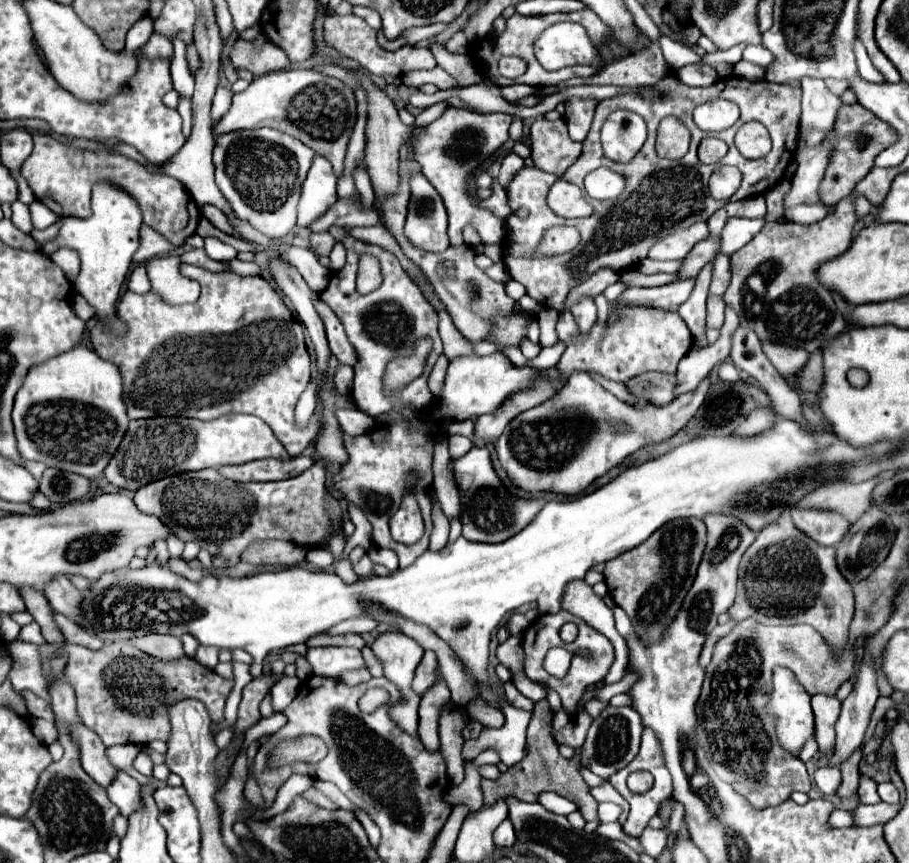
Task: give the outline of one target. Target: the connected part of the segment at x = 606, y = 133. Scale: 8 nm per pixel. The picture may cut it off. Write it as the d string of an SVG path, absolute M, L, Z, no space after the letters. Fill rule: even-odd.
M619 109L611 113L601 129L601 143L603 151L609 159L627 163L631 161L647 139L647 125L641 115Z

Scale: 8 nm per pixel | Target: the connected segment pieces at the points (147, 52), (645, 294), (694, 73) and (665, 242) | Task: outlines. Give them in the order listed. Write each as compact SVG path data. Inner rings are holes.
M153 33L149 37L149 41L139 47L139 53L147 59L171 59L173 57L173 45L165 35Z
M695 277L685 279L685 281L675 281L663 287L629 287L613 303L635 303L635 305L677 311L677 307L689 299L693 287L695 287Z
M695 63L695 65L685 65L681 69L675 71L675 75L687 83L689 87L709 87L717 81L717 71L709 65L703 65L703 63ZM703 81L709 81L709 83L703 83Z
M695 223L693 227L689 227L685 231L675 231L673 235L667 235L659 243L655 243L649 251L649 259L657 259L657 261L683 259L695 243L699 243L707 237L709 237L707 223Z

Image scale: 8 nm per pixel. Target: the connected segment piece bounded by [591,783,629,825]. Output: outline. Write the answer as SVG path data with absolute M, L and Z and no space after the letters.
M605 783L605 785L601 785L601 787L593 787L591 791L593 791L593 797L595 797L597 801L613 801L613 803L617 803L617 805L623 807L623 815L619 817L619 823L623 825L625 819L627 819L627 815L629 815L629 803L627 803L609 783Z

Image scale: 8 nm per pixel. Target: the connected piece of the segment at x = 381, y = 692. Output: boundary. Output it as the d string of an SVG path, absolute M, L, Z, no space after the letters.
M369 689L359 701L359 709L363 713L371 713L371 711L375 711L379 705L383 705L387 701L389 701L389 693L385 689Z

